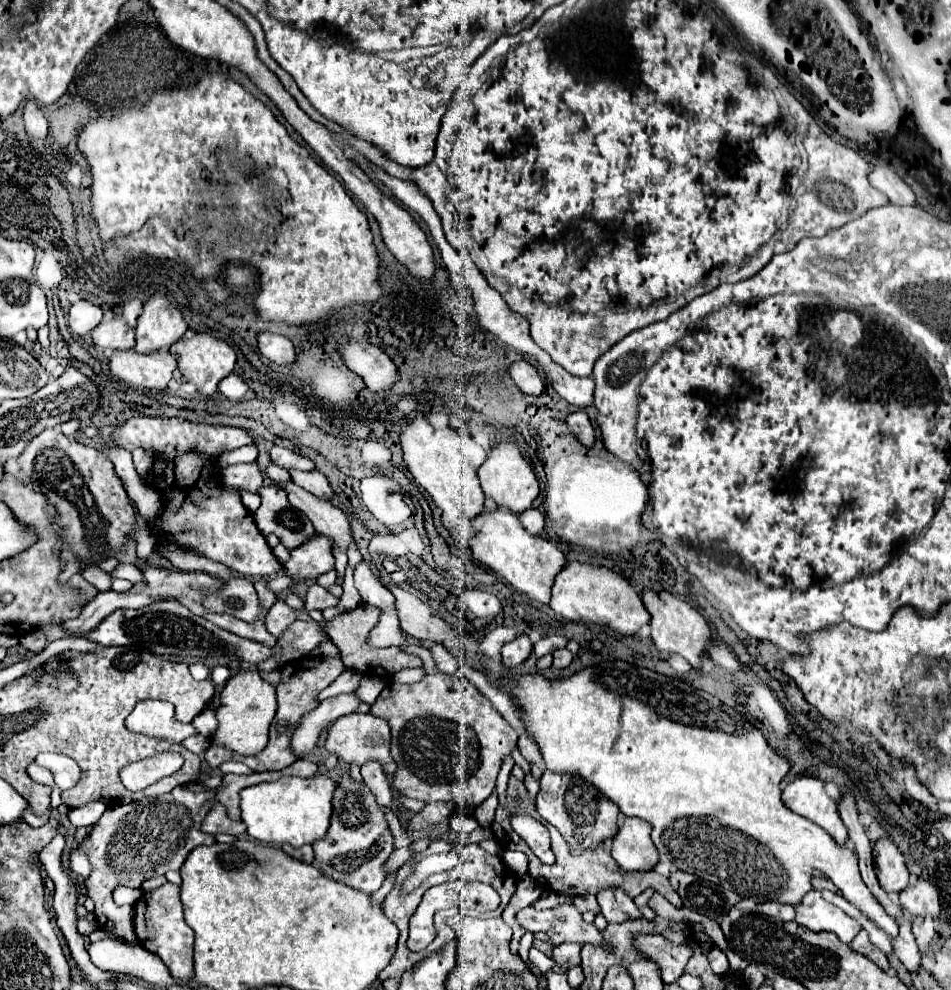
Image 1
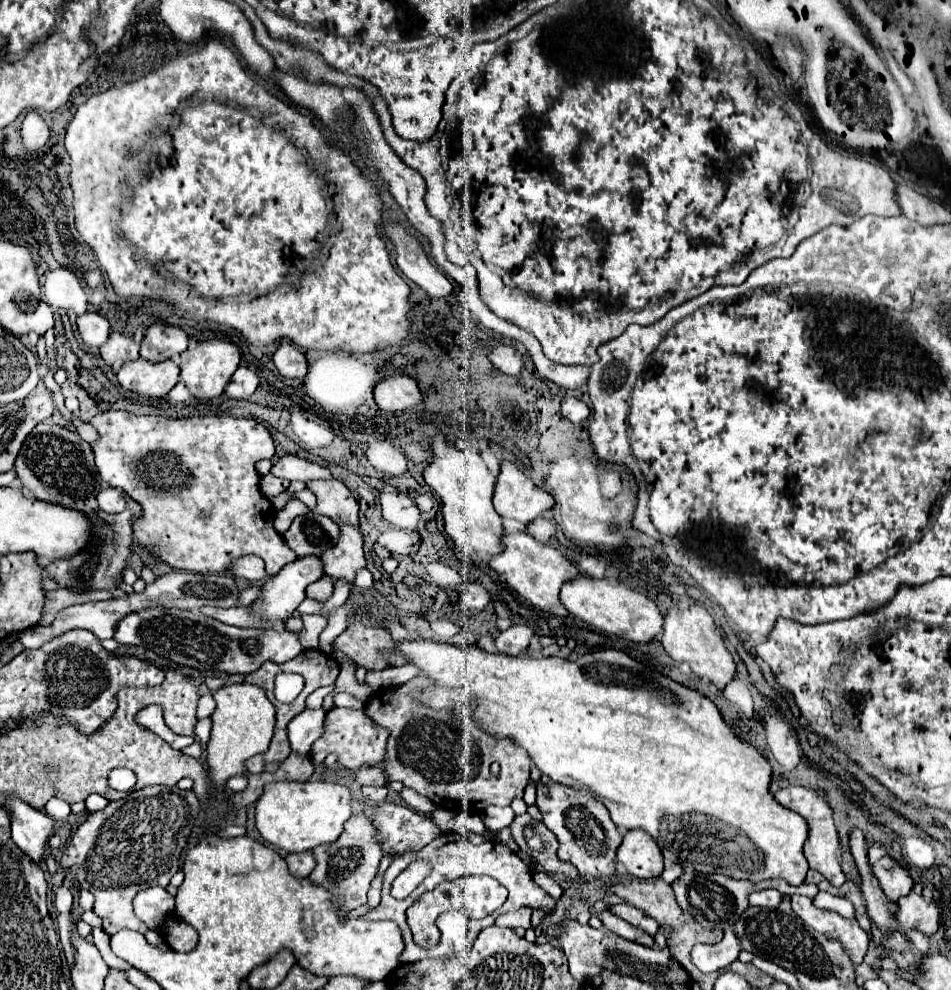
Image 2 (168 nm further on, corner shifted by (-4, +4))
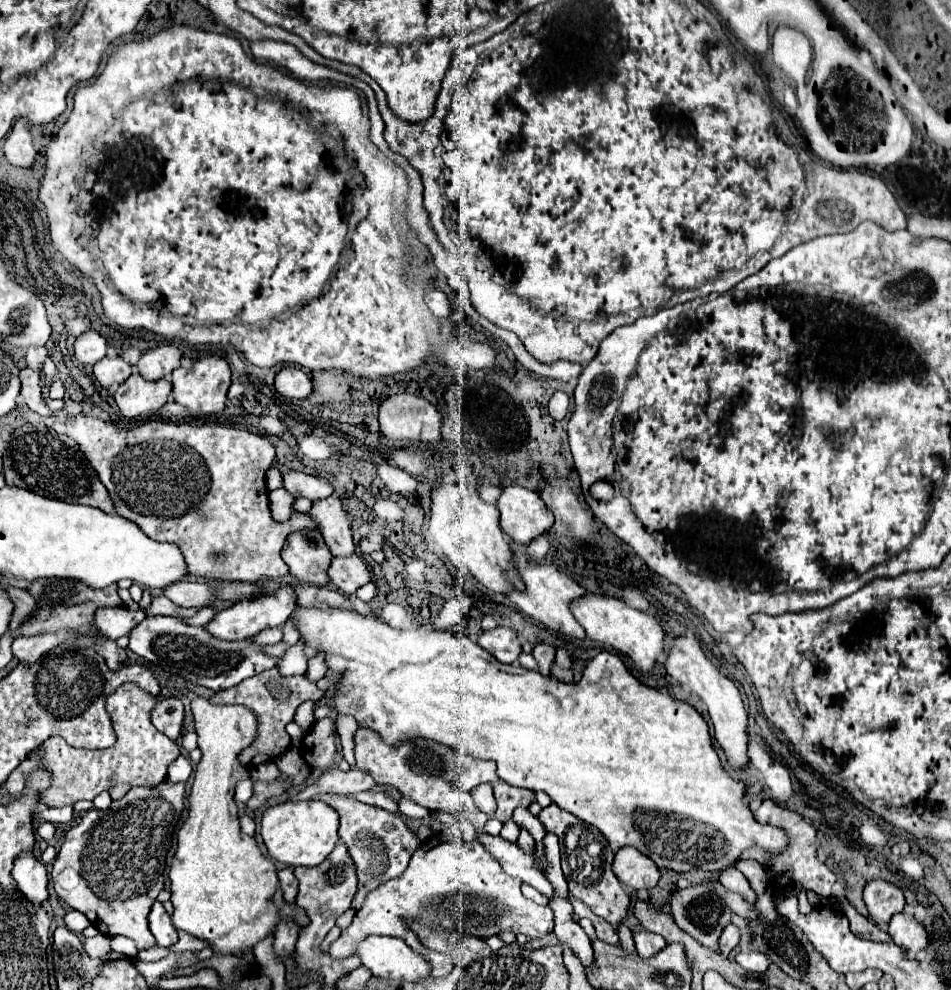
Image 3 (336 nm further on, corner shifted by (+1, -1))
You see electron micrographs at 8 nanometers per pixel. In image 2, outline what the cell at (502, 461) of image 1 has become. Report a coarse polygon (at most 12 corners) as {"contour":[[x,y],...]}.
{"contour":[[505,461],[493,505],[529,525],[555,499]]}

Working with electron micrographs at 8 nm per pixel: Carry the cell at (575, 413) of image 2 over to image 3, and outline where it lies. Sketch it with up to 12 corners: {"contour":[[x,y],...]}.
{"contour":[[564,392],[550,398],[548,410],[554,420],[562,420],[570,410],[570,398]]}

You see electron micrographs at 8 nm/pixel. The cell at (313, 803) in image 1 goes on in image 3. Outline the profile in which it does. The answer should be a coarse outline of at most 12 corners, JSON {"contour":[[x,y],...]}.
{"contour":[[322,800],[270,806],[260,834],[286,866],[318,866],[338,842]]}

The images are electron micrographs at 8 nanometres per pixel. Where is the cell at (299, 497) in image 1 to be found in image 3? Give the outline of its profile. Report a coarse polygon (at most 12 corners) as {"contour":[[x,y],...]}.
{"contour":[[354,554],[332,558],[330,582],[346,596],[370,582]]}

